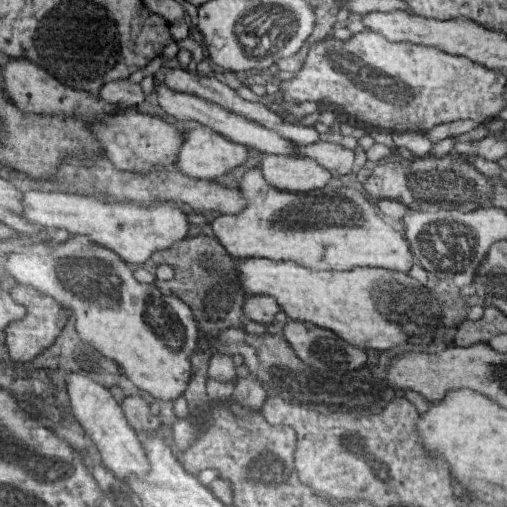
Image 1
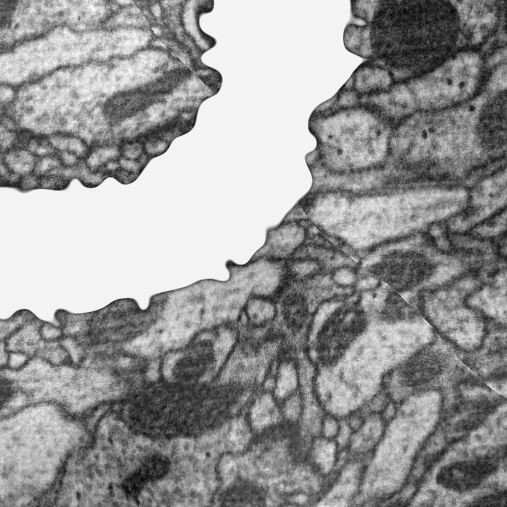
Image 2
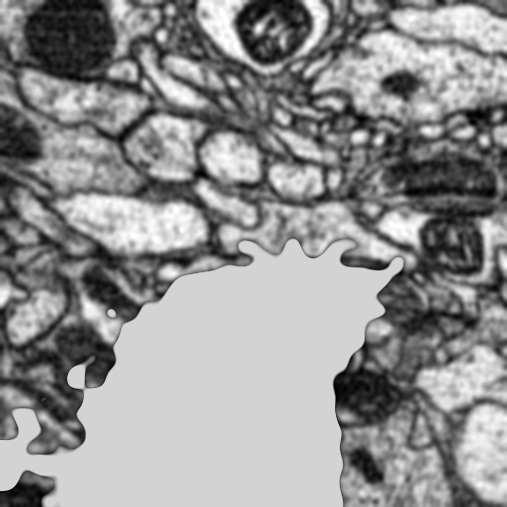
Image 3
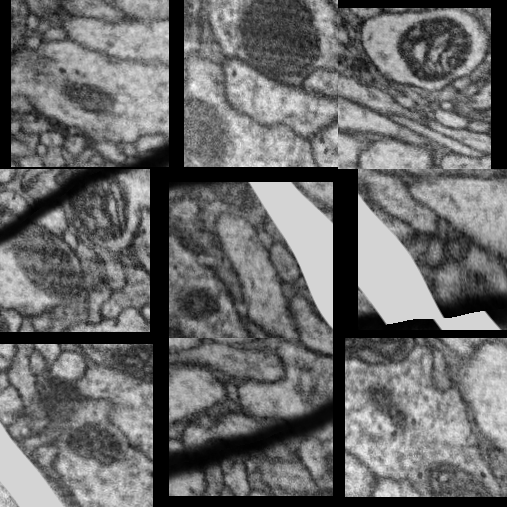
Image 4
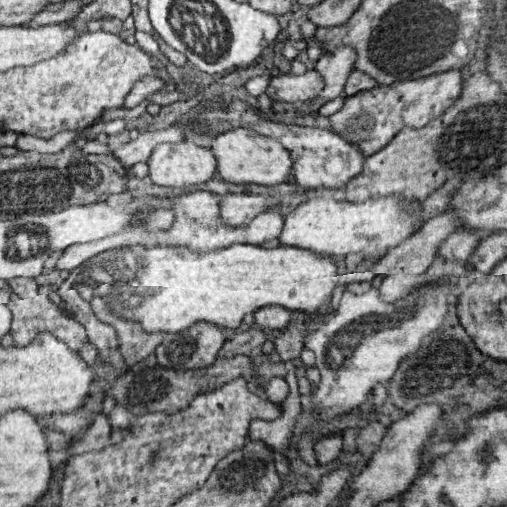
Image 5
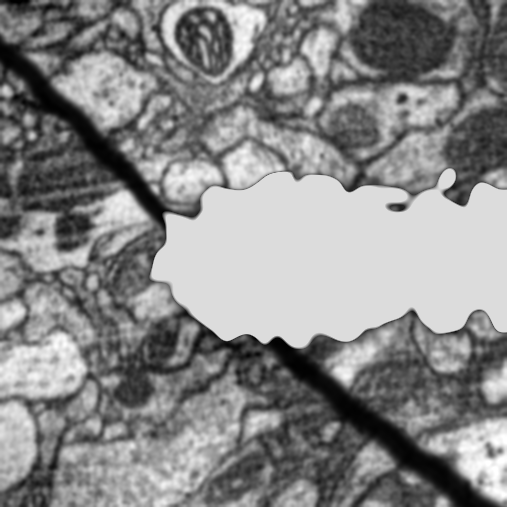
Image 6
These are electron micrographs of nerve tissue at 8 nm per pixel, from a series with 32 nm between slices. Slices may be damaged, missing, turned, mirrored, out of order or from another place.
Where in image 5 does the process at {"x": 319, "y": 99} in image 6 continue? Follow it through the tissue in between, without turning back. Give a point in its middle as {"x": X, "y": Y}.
{"x": 331, "y": 107}

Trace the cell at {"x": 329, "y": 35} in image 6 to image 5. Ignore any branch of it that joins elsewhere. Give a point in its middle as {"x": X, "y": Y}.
{"x": 337, "y": 64}

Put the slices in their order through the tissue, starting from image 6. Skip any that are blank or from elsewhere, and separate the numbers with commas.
6, 5, 3, 4, 2, 1

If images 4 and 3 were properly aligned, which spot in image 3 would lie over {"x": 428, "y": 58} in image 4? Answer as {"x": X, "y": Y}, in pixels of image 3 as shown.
{"x": 264, "y": 36}

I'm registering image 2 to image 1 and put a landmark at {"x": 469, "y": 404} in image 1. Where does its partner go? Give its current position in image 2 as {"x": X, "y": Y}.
{"x": 45, "y": 414}

